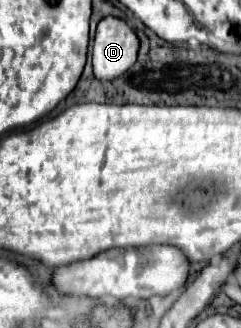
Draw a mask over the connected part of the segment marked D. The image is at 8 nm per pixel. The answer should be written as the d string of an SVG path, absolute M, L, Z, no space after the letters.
M107 16L97 24L93 40L93 74L97 80L117 80L137 62L139 38L119 18Z

